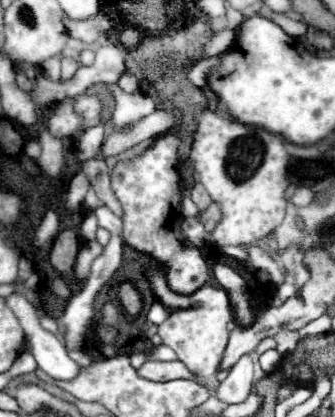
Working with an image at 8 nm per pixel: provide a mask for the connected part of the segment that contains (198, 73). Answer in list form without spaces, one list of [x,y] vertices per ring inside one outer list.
[[[209,57],[209,59],[201,59],[201,61],[197,61],[197,63],[189,69],[187,79],[189,79],[195,87],[203,89],[203,87],[207,85],[207,79],[205,79],[205,77],[207,77],[207,71],[209,71],[211,67],[215,67],[217,61],[219,61],[219,57]]]

